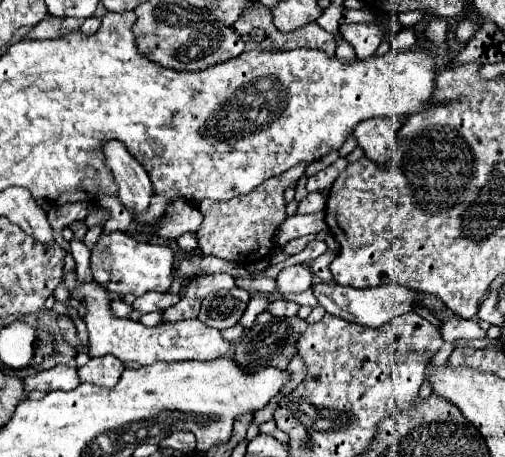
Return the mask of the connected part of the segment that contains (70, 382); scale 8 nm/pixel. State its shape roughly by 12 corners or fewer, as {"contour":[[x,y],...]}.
{"contour":[[58,366],[24,381],[24,395],[74,390],[80,384],[76,368]]}

